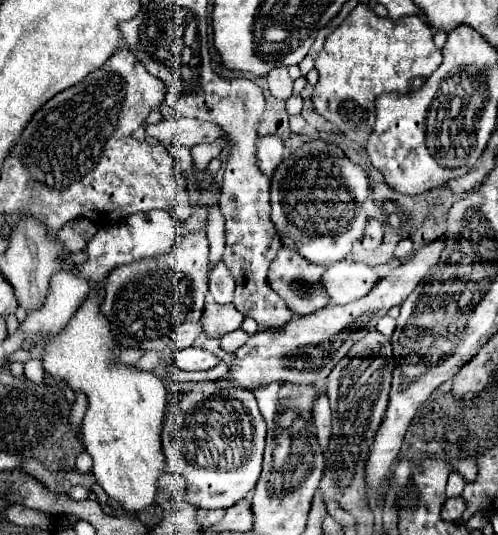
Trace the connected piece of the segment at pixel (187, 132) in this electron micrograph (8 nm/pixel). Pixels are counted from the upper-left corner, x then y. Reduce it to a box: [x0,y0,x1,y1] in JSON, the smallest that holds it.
[146,117,224,147]

